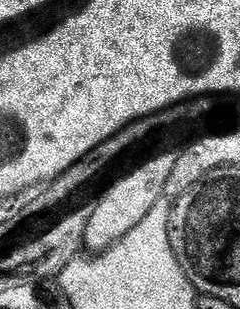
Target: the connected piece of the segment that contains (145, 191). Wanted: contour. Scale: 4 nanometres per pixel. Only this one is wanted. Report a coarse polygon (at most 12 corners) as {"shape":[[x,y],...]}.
{"shape":[[176,150],[139,164],[89,211],[84,246],[127,237],[165,195]]}

